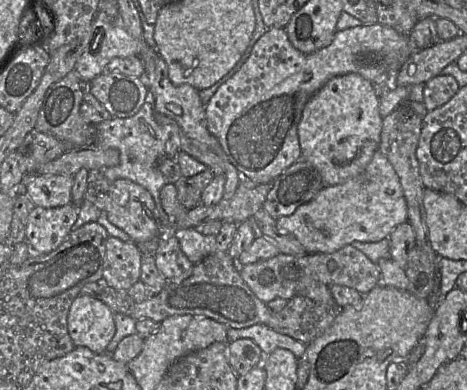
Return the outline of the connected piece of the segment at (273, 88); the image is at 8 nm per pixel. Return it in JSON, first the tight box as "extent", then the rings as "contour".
{"extent":[206,24,414,182],"contour":[[[362,24],[358,27],[337,31],[330,45],[309,54],[305,54],[299,51],[292,45],[285,28],[268,29],[266,33],[256,42],[249,58],[243,64],[240,70],[218,88],[216,93],[211,98],[210,102],[207,104],[206,118],[208,130],[218,139],[228,160],[237,168],[242,176],[246,176],[247,178],[255,182],[273,181],[273,179],[282,174],[284,170],[286,170],[288,167],[302,158],[302,151],[298,135],[298,125],[302,117],[303,109],[310,98],[316,92],[318,92],[329,80],[336,76],[356,73],[370,81],[373,85],[386,85],[384,90],[391,91],[396,89],[397,74],[413,52],[414,48],[412,47],[412,44],[410,42],[409,35],[403,35],[392,27],[379,24]]]}

